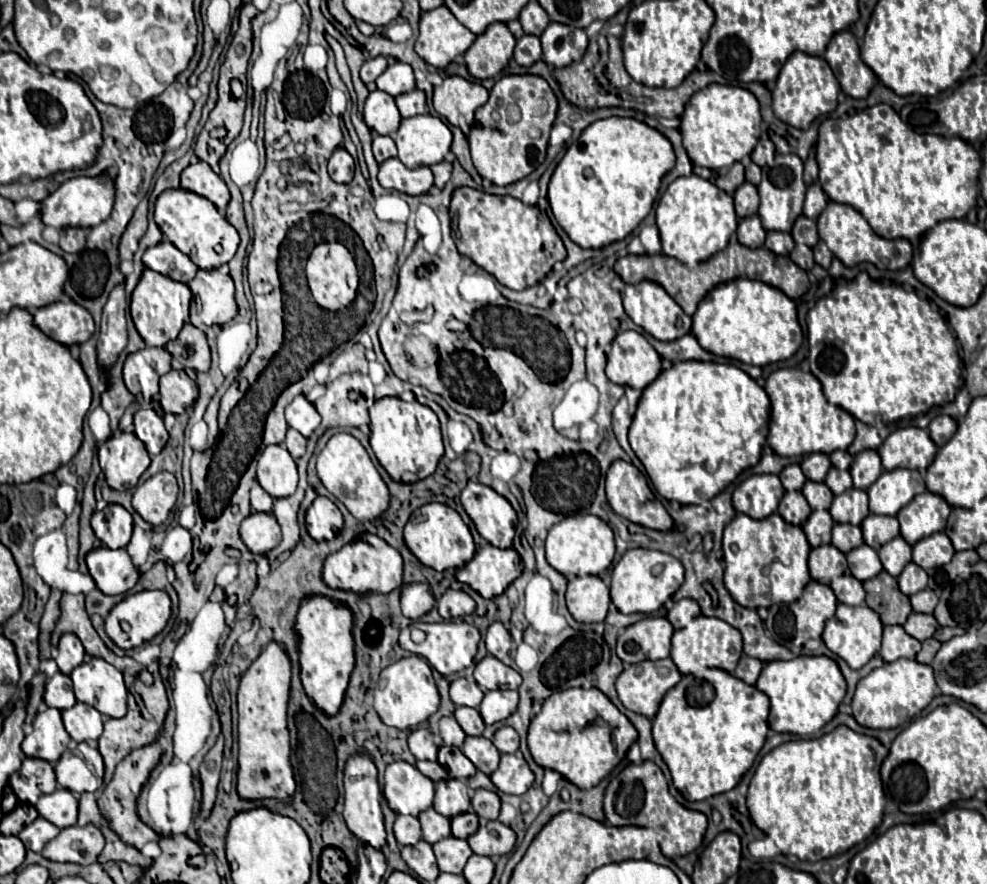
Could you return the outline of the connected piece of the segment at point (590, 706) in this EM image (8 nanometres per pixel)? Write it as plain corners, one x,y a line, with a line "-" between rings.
595,687
557,691
545,699
541,711
529,725
529,751
537,765
563,775
577,789
593,789
607,777
627,755
627,749
637,741
637,729
631,721

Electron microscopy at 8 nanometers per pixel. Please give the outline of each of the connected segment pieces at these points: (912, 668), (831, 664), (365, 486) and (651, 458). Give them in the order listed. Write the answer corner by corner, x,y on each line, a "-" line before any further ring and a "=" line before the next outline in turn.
897,659
873,669
873,673
857,683
857,691
851,701
853,717
867,729
895,729
919,715
937,693
939,689
929,665
917,663
915,659
=
797,657
791,661
771,661
763,665
763,671
755,683
771,701
769,727
777,733
813,735
825,723
829,723
839,703
845,697
845,679
837,663
829,657
=
335,433
325,449
317,457
317,473
321,483
331,491
359,521
369,521
379,517
389,507
389,489
375,469
365,447
349,433
=
681,361
663,371
653,385
643,389
633,423
629,427
629,443
661,497
683,505
699,505
721,493
737,479
741,471
757,465
767,433
769,397
747,373
733,365

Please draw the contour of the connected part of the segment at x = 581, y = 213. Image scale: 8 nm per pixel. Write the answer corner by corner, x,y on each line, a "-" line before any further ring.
609,117
591,123
567,149
549,181
549,205
569,235
583,249
601,249
625,239
653,209
661,179
675,165
675,153
665,135
645,123

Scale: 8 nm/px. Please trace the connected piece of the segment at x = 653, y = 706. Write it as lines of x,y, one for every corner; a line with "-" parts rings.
669,657
629,665
617,679
619,701
625,709
653,719
663,695
677,685
679,679
681,675

